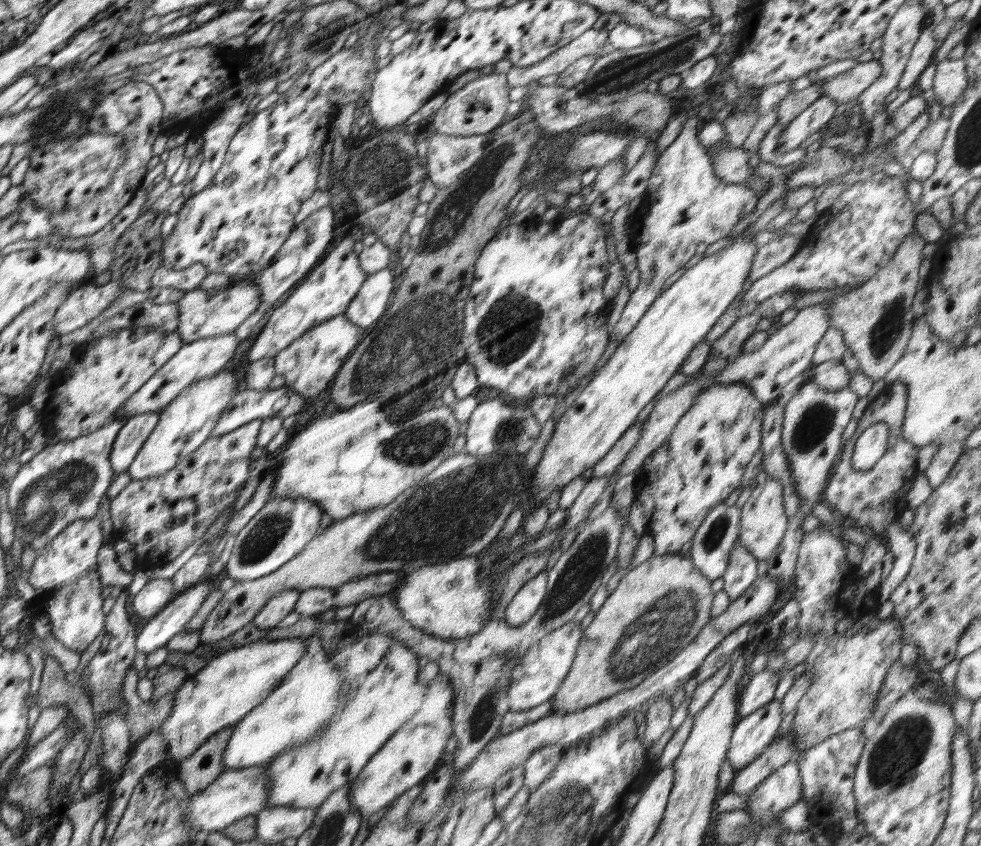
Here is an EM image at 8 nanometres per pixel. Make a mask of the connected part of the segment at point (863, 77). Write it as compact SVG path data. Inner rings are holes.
M876 59L858 63L854 68L836 76L826 77L822 96L834 99L838 105L860 97L880 76L882 65Z

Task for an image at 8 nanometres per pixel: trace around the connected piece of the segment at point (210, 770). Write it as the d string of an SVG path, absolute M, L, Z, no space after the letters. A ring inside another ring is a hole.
M230 728L213 734L201 747L179 763L177 778L183 782L187 794L206 790L225 772L223 754L233 733Z

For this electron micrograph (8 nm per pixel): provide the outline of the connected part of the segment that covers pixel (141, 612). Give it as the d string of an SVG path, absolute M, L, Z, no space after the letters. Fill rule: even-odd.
M154 579L148 582L136 596L130 597L131 613L146 620L160 613L176 597L172 580Z

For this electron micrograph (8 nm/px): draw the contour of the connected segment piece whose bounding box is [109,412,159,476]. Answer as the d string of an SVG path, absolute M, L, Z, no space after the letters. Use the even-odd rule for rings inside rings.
M145 412L126 420L112 443L109 456L116 476L130 468L158 421L159 413L156 412Z

